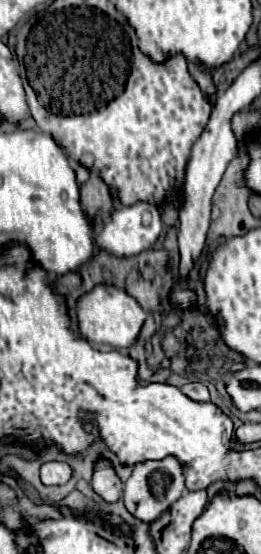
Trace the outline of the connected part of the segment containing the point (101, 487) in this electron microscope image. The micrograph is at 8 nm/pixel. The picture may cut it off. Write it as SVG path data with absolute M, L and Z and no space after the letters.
M102 460L96 470L94 470L94 476L92 476L92 488L94 492L108 504L112 502L118 502L122 498L122 490L124 490L124 484L120 482L120 478L116 476L116 472L112 470L112 466Z

